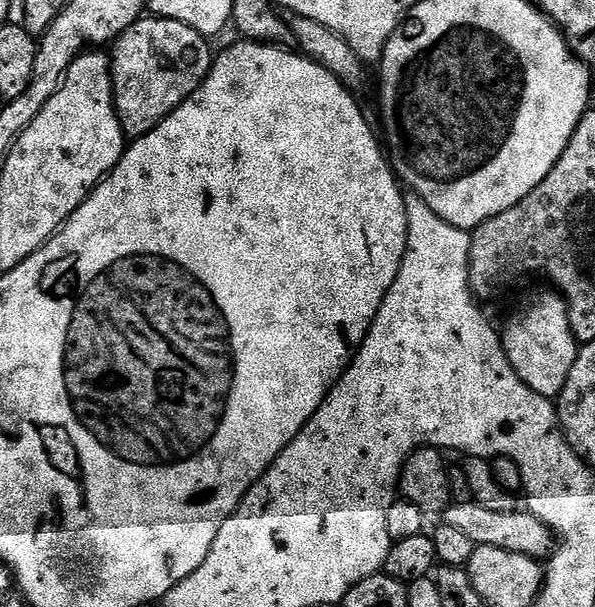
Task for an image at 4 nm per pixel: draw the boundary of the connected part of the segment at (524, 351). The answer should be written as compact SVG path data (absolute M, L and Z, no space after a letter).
M556 290L548 291L539 293L526 308L519 309L500 337L517 377L540 396L557 398L571 374L571 366L575 366L579 341L573 337L565 299Z

